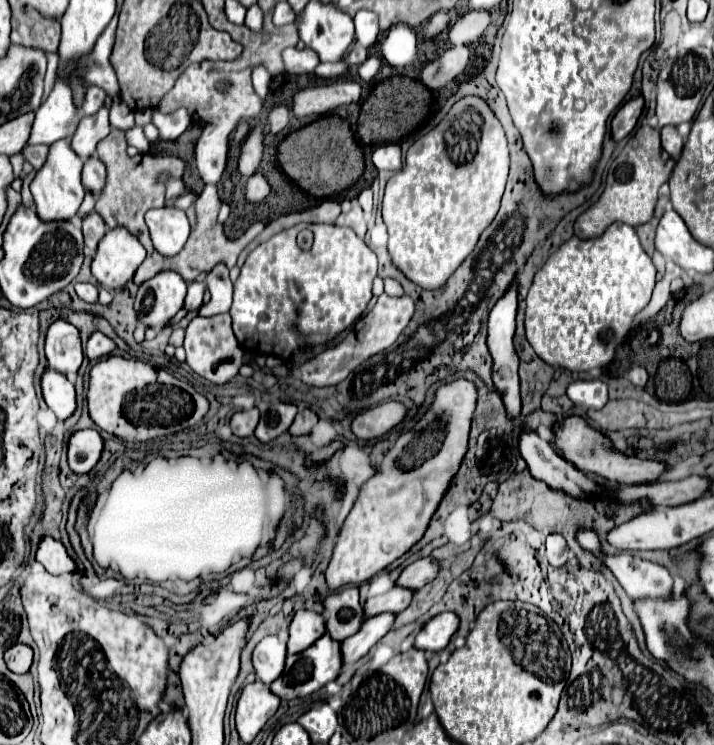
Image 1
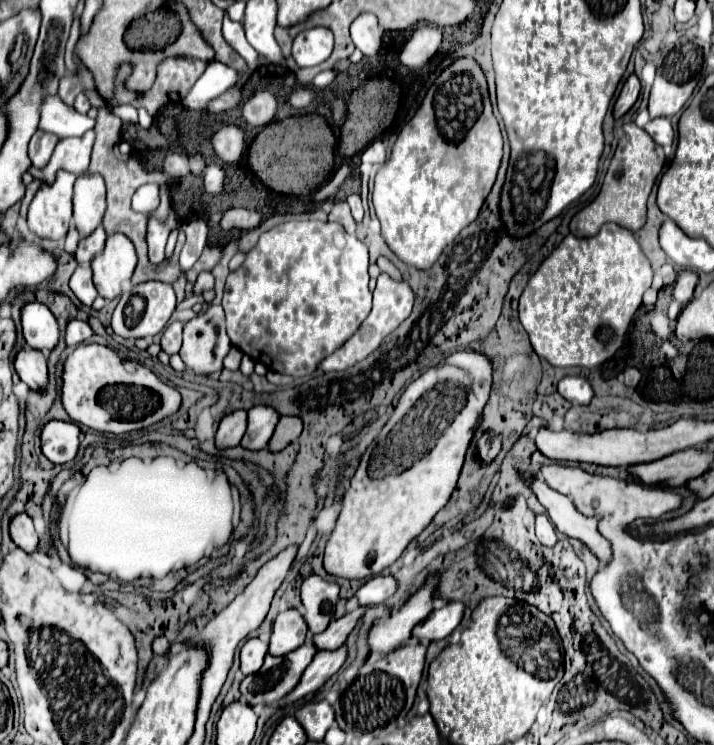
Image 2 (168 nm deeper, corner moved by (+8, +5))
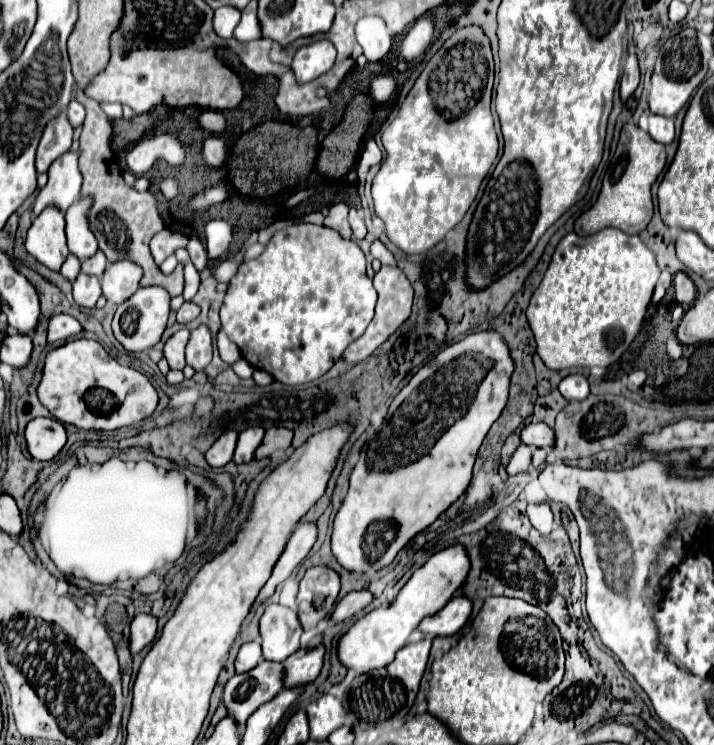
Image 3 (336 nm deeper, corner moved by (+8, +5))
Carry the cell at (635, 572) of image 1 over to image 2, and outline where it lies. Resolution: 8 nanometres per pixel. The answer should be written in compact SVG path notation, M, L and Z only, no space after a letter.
M534 476L534 480L530 480L528 484L538 502L546 508L558 532L584 542L602 564L610 558L610 542L602 534L598 534L594 518L586 518L580 512L576 512L574 504L570 504L566 496L558 496L558 492L548 488L540 476Z

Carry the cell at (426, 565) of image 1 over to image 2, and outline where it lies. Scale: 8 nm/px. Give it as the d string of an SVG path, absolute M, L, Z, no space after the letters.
M378 576L370 578L360 590L354 594L358 600L358 606L376 606L386 602L394 592L396 592L396 580L392 576Z

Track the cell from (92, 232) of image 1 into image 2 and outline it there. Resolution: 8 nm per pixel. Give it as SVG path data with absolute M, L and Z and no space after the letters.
M96 228L94 236L88 236L86 240L80 240L78 250L76 250L76 260L80 264L92 262L92 258L104 250L104 242L106 242L104 228Z

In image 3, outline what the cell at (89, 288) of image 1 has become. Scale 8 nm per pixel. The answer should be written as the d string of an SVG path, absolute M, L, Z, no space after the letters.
M84 272L78 274L78 278L72 284L74 300L82 308L94 308L96 300L100 298L100 280L96 276L86 276Z

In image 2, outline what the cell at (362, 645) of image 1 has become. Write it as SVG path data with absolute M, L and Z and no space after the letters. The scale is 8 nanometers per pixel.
M340 646L338 652L318 652L310 662L310 666L304 670L296 688L286 696L286 704L294 704L306 694L312 694L318 688L322 688L322 684L326 684L330 676L340 670L344 660L346 660L346 646Z

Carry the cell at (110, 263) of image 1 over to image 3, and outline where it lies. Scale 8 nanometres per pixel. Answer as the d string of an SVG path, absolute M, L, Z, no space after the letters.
M118 260L118 262L114 262L114 264L108 264L106 272L104 272L102 278L100 278L102 294L106 296L108 302L120 304L120 302L124 302L126 298L130 298L130 296L140 288L140 286L138 286L140 278L142 278L142 268L138 268L138 264L134 264L134 262L130 262L130 260Z

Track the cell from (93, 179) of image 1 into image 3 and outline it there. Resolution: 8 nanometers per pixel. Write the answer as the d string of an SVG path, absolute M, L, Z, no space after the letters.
M80 196L68 210L66 210L66 238L68 238L68 248L74 256L80 260L90 258L98 244L96 236L90 230L88 224L88 212L92 208L94 198L92 196Z

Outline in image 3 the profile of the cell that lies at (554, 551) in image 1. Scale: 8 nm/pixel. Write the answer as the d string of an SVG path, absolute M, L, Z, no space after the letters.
M546 502L528 504L528 518L542 536L548 536L552 532L552 512Z

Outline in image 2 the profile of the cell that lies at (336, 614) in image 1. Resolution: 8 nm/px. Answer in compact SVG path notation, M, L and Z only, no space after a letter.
M310 574L302 582L302 604L306 608L304 620L312 634L324 632L330 624L338 602L340 586L318 574Z

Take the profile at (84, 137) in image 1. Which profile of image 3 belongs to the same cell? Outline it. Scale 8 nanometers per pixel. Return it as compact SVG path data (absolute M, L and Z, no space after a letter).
M68 150L50 164L48 184L38 192L34 202L34 216L38 216L50 204L66 212L66 208L78 200L82 188L82 172L78 168L78 156L80 150Z

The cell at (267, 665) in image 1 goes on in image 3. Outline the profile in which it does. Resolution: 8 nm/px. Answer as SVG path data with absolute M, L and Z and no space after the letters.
M254 640L254 642L248 642L240 648L238 652L238 658L236 658L236 674L242 674L242 672L250 672L258 662L262 660L262 650L260 650L260 642Z

